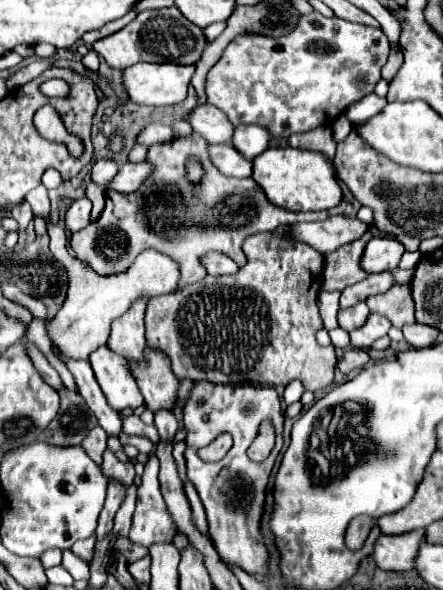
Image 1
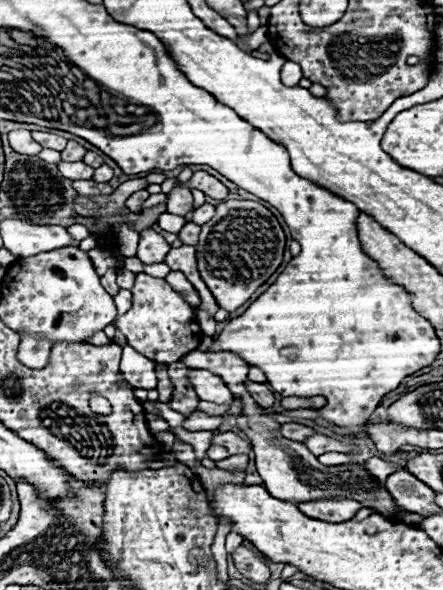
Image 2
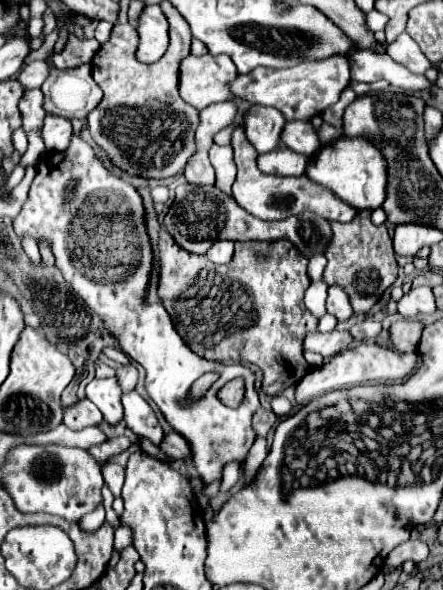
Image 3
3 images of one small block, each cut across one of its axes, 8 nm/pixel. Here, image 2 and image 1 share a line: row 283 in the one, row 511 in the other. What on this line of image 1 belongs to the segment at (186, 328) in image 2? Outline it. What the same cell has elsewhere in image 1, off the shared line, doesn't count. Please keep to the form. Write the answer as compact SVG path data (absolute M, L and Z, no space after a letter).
M150 456L144 464L142 484L138 486L138 502L132 518L130 540L142 546L150 546L152 542L170 542L174 530L176 526L160 494L158 458Z

